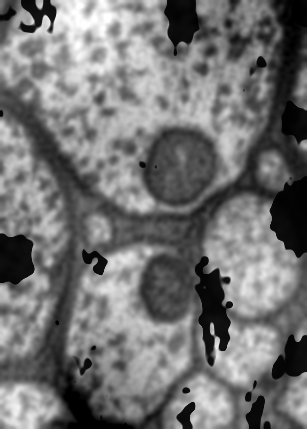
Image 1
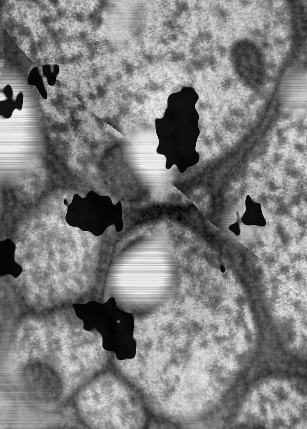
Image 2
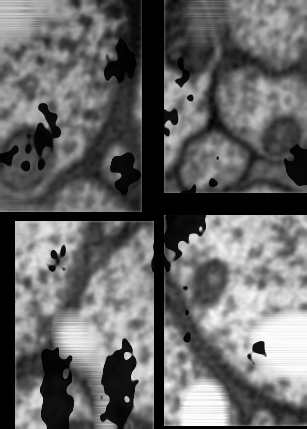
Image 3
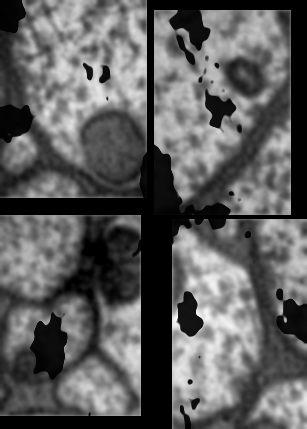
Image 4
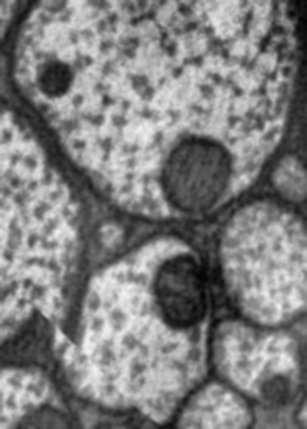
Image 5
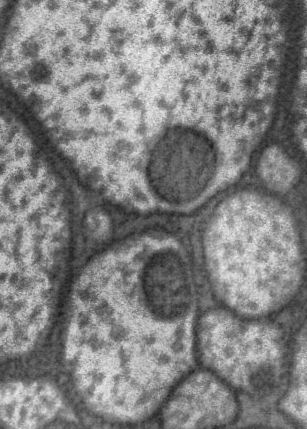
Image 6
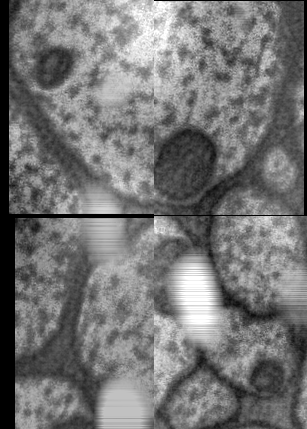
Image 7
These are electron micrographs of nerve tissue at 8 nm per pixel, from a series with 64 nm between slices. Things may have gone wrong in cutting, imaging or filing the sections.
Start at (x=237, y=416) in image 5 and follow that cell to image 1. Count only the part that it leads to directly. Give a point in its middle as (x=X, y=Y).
(x=199, y=406)

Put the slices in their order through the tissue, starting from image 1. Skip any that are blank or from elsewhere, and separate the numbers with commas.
1, 6, 5, 4, 7, 3, 2

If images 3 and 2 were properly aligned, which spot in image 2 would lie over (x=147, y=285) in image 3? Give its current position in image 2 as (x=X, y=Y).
(x=184, y=289)

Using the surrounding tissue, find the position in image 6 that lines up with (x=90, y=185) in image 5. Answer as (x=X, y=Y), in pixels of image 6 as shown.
(x=77, y=174)

